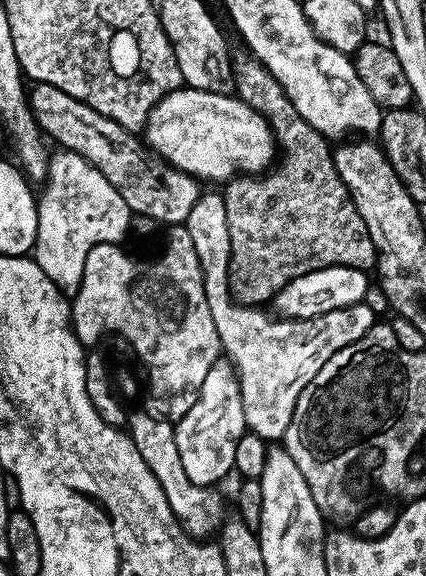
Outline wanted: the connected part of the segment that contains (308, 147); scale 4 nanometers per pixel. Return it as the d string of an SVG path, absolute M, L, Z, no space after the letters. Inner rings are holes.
M260 72L255 78L248 74L239 79L238 94L249 106L272 125L272 133L288 149L288 159L277 174L265 173L263 176L237 176L223 187L222 193L226 204L226 228L229 232L230 258L228 260L228 289L231 297L239 305L255 307L257 304L273 299L279 290L294 275L304 276L306 272L314 272L331 266L354 266L357 270L371 271L376 264L376 249L366 232L366 224L362 224L362 216L358 216L358 208L352 203L348 186L340 179L336 171L336 160L333 147L325 135L320 134L294 108L294 104L284 91L276 85L267 73ZM248 220L272 220L272 248L260 246L260 238L256 240L256 228L260 224Z

